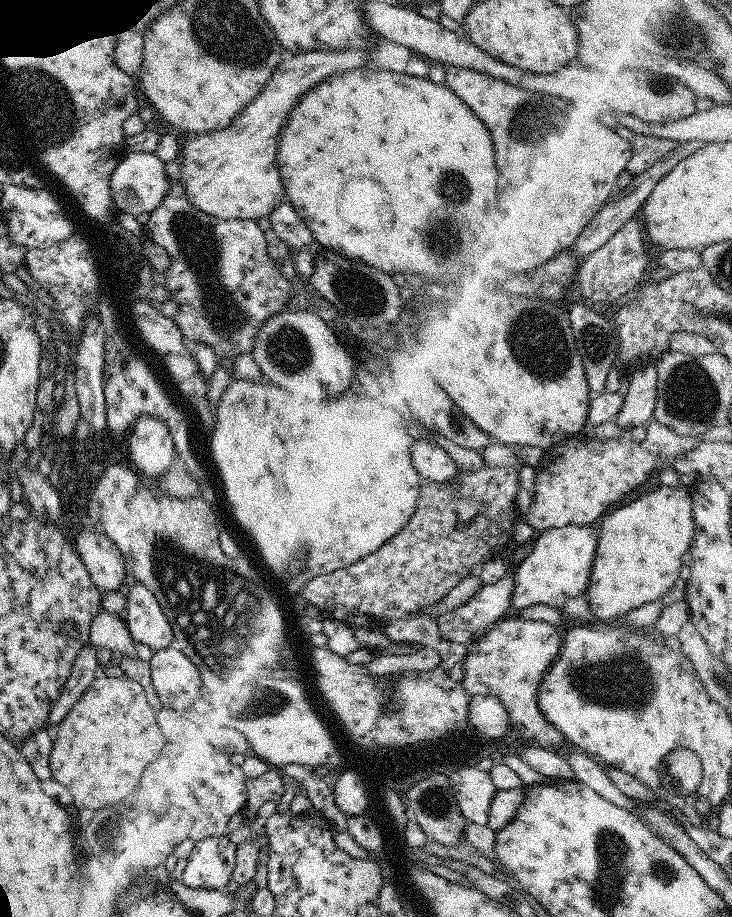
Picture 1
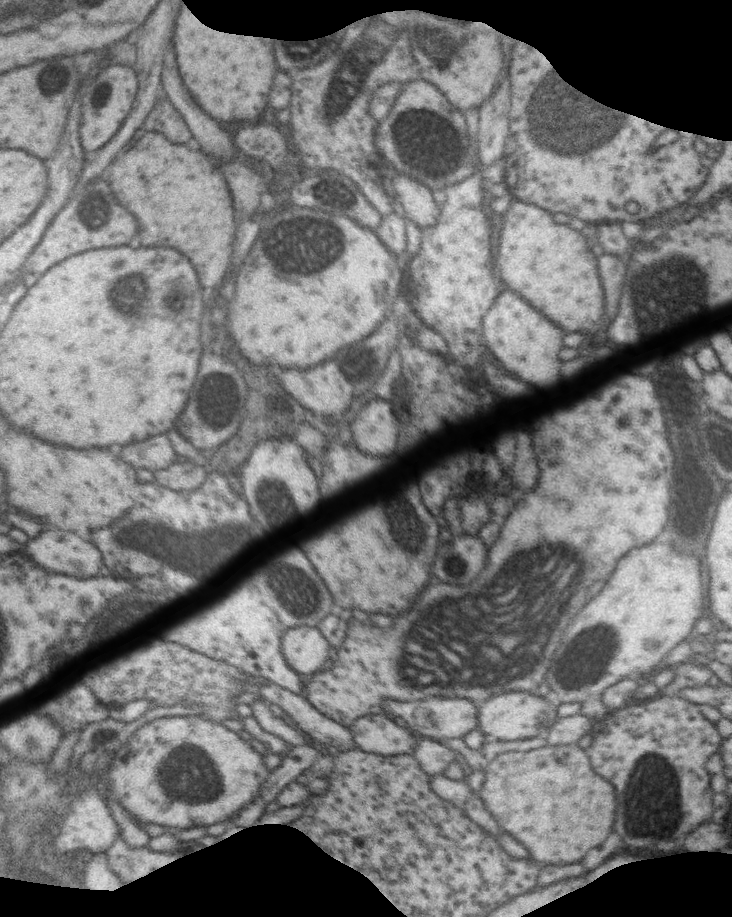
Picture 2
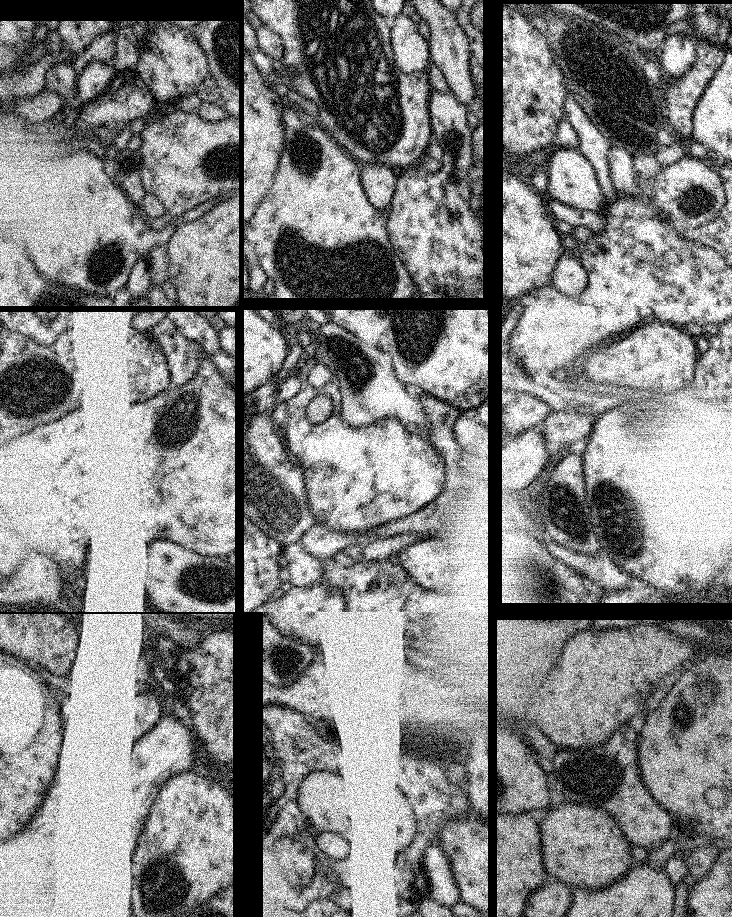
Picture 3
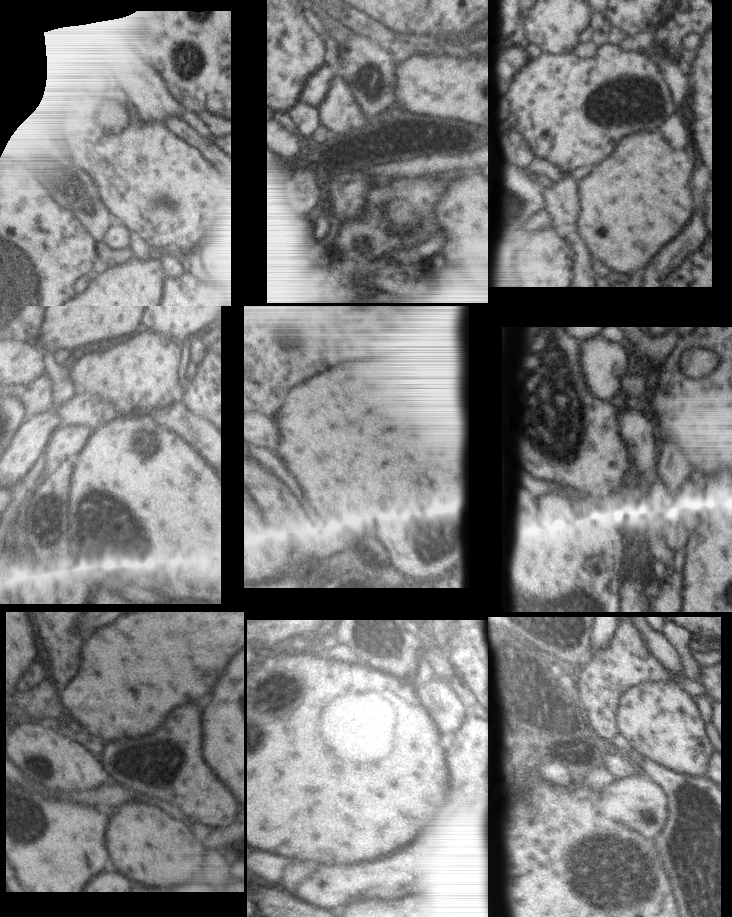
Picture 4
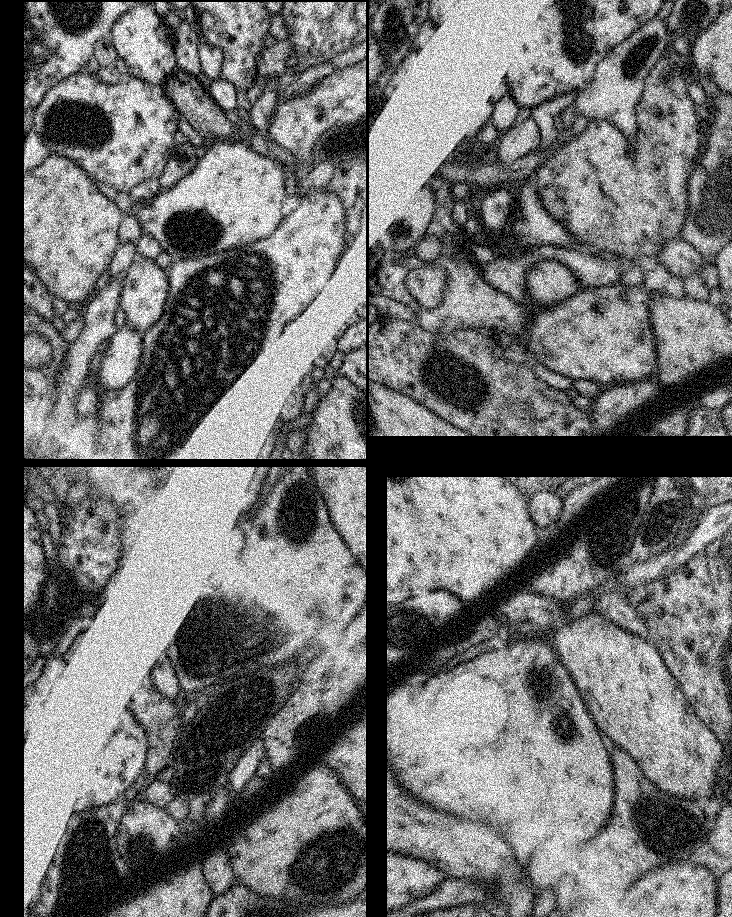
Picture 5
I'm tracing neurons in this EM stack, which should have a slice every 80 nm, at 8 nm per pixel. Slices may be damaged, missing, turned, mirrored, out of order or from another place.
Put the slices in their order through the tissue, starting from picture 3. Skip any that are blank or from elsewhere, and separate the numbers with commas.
3, 5, 4, 1, 2

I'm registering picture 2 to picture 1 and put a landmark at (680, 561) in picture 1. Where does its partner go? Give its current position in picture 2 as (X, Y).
(567, 225)

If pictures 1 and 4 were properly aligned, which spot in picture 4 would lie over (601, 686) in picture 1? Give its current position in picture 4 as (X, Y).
(172, 203)

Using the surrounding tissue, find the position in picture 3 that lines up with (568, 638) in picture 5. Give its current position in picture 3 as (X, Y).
(671, 650)

